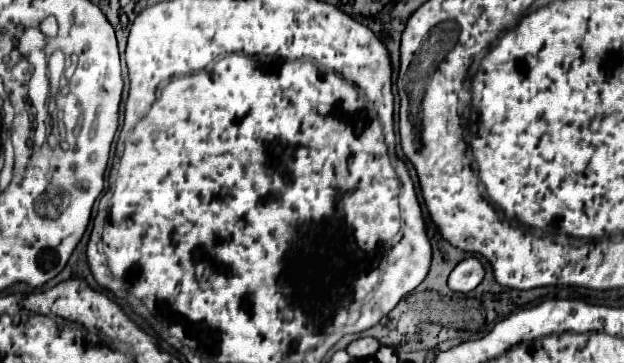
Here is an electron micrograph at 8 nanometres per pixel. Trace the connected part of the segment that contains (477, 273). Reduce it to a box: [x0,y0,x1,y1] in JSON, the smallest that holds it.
[448,256,484,292]

